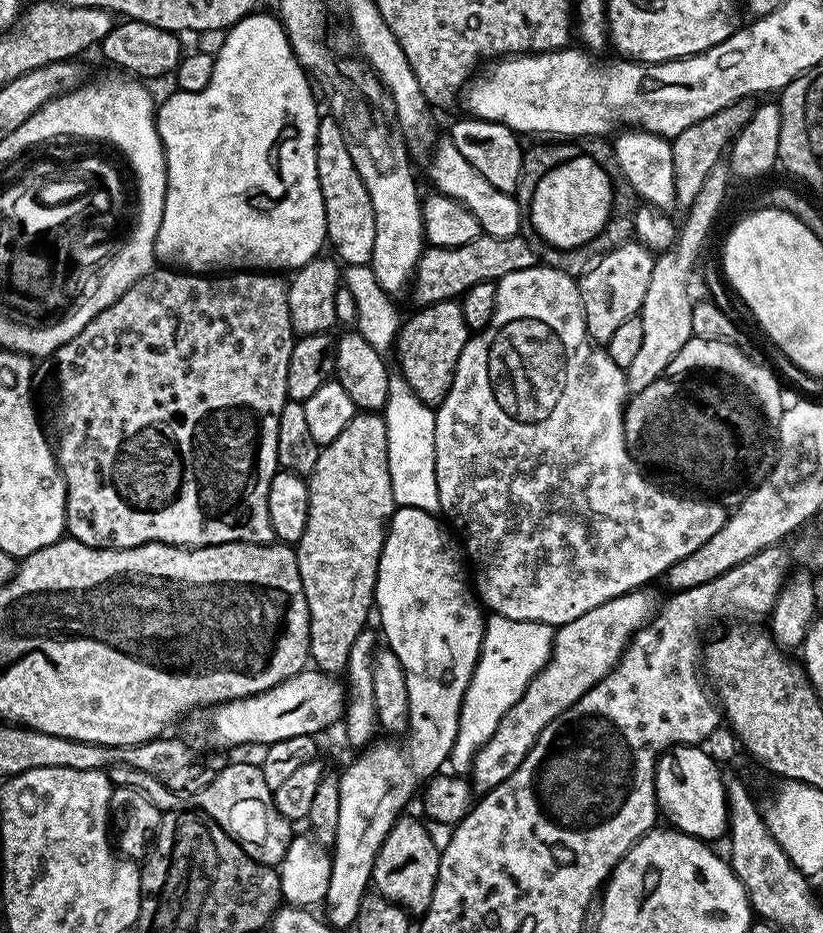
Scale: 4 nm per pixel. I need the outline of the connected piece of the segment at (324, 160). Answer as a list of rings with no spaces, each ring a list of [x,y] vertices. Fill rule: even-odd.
[[[325,115],[318,126],[316,157],[318,158],[318,182],[326,210],[327,243],[336,247],[337,254],[335,255],[345,265],[371,265],[374,254],[374,230],[376,229],[374,206],[354,166],[354,158],[350,158],[350,150],[346,150],[346,138],[332,115]]]

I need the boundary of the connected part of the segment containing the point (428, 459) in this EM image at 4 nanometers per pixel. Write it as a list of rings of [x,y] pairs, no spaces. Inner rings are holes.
[[[399,374],[389,375],[390,394],[382,413],[388,439],[388,469],[397,505],[440,512],[438,482],[434,474],[434,426],[436,413],[416,397],[414,390]]]

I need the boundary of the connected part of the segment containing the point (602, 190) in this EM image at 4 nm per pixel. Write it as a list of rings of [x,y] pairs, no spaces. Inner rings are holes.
[[[577,154],[573,160],[563,160],[538,182],[534,190],[530,219],[538,235],[556,248],[583,248],[591,245],[604,231],[611,218],[613,180],[604,166],[588,155]]]

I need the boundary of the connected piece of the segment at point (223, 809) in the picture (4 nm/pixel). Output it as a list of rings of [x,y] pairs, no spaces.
[[[228,764],[204,788],[193,793],[193,807],[204,812],[231,837],[234,837],[250,858],[262,865],[279,867],[294,835],[291,821],[277,809],[274,790],[266,786],[262,770],[253,764]]]

